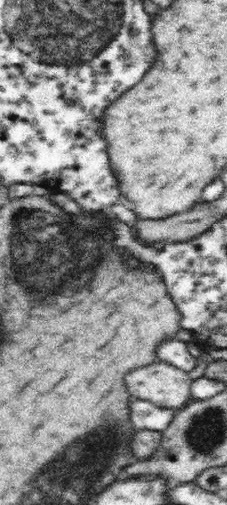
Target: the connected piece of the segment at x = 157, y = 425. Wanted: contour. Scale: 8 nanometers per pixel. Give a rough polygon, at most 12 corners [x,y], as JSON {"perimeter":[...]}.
{"perimeter":[[136,400],[131,423],[137,430],[164,431],[178,414]]}

